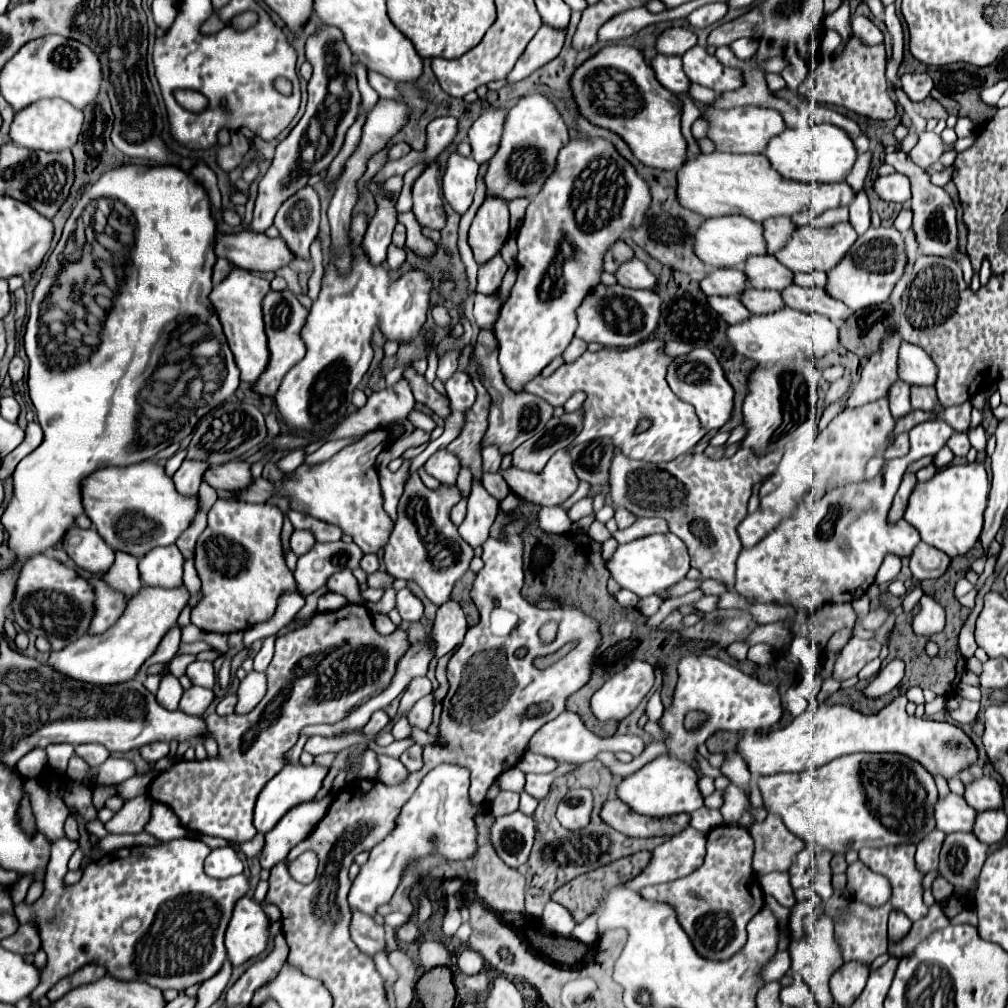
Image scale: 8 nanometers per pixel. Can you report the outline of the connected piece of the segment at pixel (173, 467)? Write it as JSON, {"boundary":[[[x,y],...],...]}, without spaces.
{"boundary":[[[179,450],[175,455],[167,460],[165,464],[165,471],[167,475],[172,477],[174,473],[179,469],[180,465],[186,458],[186,450]]]}

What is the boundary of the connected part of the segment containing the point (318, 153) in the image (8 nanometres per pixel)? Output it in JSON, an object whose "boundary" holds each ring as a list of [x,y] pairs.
{"boundary":[[[320,25],[316,37],[306,39],[306,61],[312,65],[312,79],[308,81],[308,103],[302,119],[290,135],[276,147],[274,161],[258,185],[254,217],[248,229],[264,233],[278,213],[280,205],[308,183],[308,177],[328,169],[332,159],[340,153],[346,131],[356,121],[360,111],[360,93],[356,75],[352,71],[352,51],[348,49],[340,29]]]}

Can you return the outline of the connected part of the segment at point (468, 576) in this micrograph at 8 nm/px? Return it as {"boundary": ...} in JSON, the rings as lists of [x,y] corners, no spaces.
{"boundary":[[[468,571],[468,573],[464,573],[464,577],[452,589],[452,599],[458,601],[460,607],[464,609],[464,615],[466,615],[470,627],[474,625],[474,615],[478,615],[478,609],[474,607],[470,595],[468,595],[470,593],[470,587],[472,587],[472,581],[474,581],[474,573]]]}

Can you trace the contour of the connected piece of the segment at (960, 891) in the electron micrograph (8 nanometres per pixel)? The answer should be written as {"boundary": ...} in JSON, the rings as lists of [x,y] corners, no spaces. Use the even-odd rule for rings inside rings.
{"boundary":[[[950,833],[946,839],[944,839],[944,845],[942,845],[942,851],[940,851],[940,875],[952,883],[954,891],[950,897],[938,901],[940,909],[944,911],[944,915],[948,919],[954,919],[960,911],[966,909],[966,905],[970,907],[972,905],[972,891],[976,889],[976,881],[978,881],[978,875],[980,875],[980,869],[984,865],[988,857],[988,845],[978,841],[972,833]]]}

